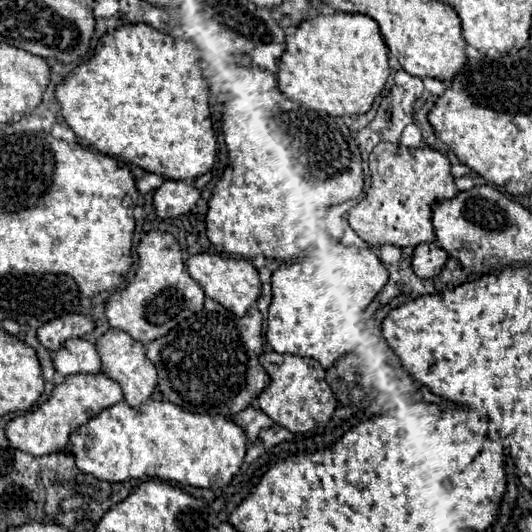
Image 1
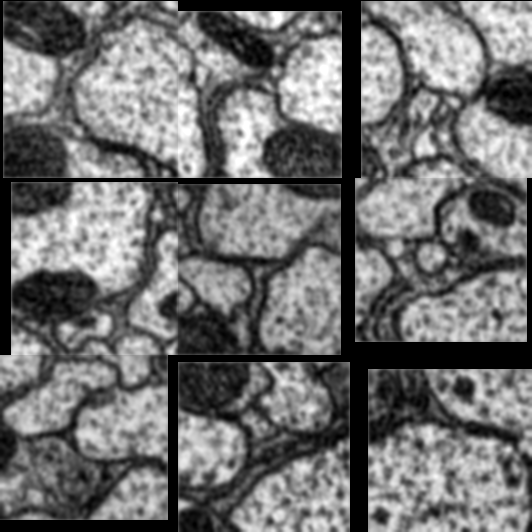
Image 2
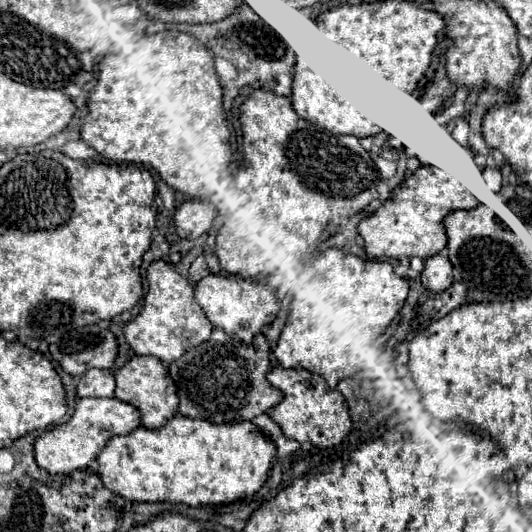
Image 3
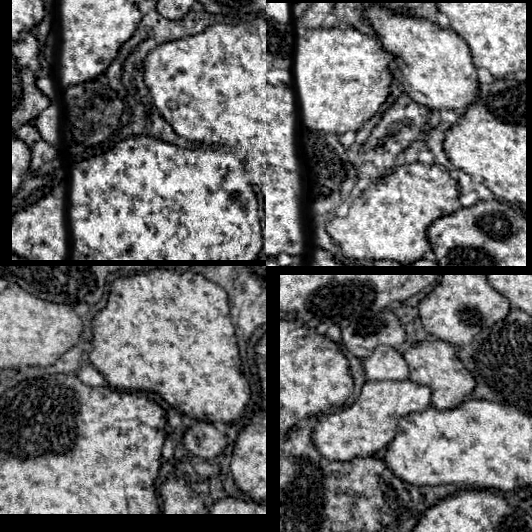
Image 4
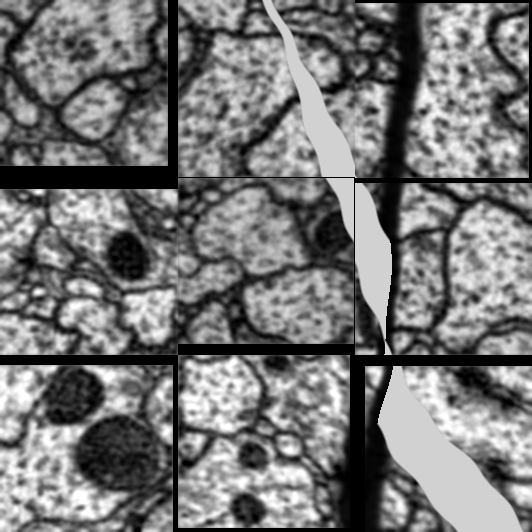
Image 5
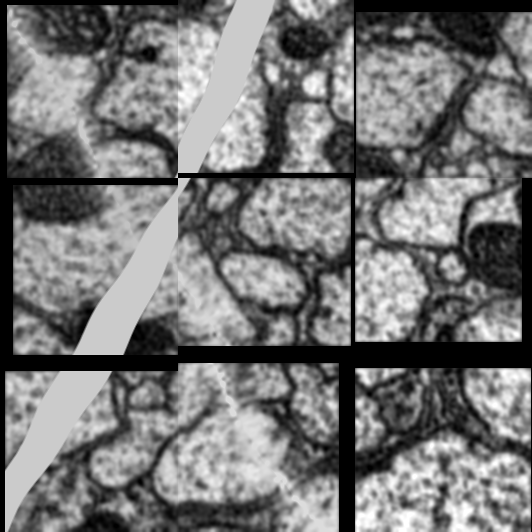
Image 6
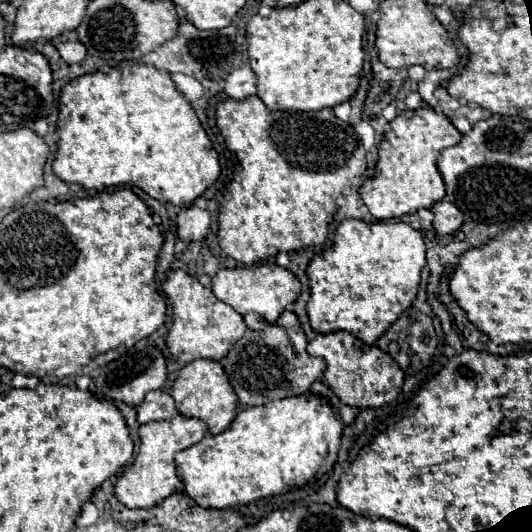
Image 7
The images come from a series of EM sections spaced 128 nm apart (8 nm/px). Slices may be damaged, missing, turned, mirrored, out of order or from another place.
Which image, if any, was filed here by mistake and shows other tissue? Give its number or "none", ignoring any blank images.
5

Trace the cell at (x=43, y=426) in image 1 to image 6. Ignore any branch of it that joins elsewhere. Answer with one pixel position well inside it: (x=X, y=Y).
(x=128, y=457)

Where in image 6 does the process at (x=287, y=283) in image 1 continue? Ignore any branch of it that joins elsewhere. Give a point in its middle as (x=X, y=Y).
(x=368, y=304)

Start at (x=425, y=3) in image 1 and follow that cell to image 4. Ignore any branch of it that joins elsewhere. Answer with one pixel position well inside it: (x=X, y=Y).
(x=435, y=66)

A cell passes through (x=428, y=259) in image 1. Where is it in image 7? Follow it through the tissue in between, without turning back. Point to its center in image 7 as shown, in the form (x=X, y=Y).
(x=448, y=221)

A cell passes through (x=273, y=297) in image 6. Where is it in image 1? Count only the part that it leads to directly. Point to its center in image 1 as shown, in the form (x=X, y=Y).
(x=235, y=283)

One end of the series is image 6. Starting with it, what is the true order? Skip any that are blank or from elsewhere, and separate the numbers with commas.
6, 7, 3, 4, 2, 1

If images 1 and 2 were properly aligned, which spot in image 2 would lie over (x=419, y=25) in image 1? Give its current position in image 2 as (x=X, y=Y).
(x=428, y=32)

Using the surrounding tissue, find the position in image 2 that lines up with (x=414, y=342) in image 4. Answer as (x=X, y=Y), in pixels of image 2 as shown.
(x=133, y=338)

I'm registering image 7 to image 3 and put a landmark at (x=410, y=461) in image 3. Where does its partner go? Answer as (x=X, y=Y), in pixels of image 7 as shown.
(x=463, y=389)

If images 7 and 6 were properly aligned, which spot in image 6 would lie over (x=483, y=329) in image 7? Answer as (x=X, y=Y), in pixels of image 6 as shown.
(x=468, y=412)

